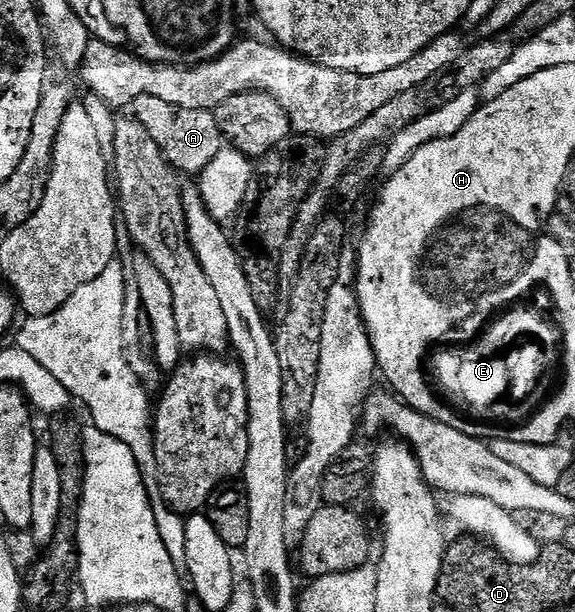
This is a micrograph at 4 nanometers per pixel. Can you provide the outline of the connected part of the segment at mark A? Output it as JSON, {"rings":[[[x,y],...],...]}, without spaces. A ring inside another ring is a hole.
{"rings":[[[144,95],[131,104],[131,115],[140,121],[147,133],[151,133],[151,137],[155,137],[155,145],[159,145],[173,170],[182,176],[200,176],[223,149],[223,136],[213,111],[183,109],[179,105],[162,101],[159,97]]]}

